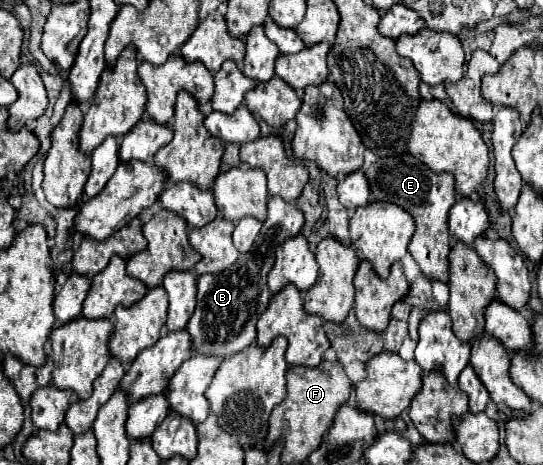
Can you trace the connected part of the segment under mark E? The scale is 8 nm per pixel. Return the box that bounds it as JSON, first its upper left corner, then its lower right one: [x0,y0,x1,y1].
[365,156,455,284]

